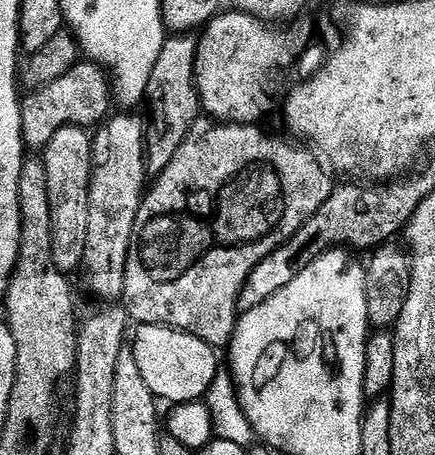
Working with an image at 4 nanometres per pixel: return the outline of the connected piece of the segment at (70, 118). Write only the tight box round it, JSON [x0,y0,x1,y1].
[22,63,112,151]

